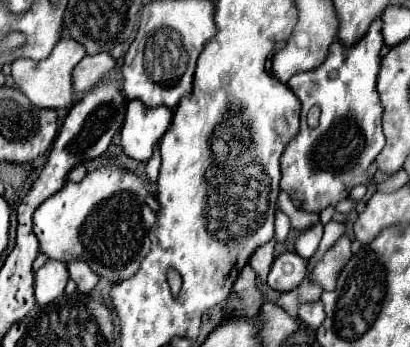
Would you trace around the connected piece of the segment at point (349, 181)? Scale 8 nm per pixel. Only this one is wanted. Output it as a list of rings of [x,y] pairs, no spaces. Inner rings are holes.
[[[378,17],[370,25],[368,33],[352,47],[334,39],[328,59],[318,67],[318,71],[298,73],[288,81],[288,87],[302,103],[302,113],[300,131],[282,155],[280,189],[288,193],[298,209],[302,209],[304,203],[310,203],[316,211],[308,213],[320,213],[328,205],[336,207],[342,199],[346,199],[352,187],[372,183],[368,177],[368,165],[384,147],[380,125],[382,107],[376,93],[380,49],[384,47],[380,29],[382,19]],[[312,105],[320,107],[320,123],[314,129],[306,125],[306,115]]]

